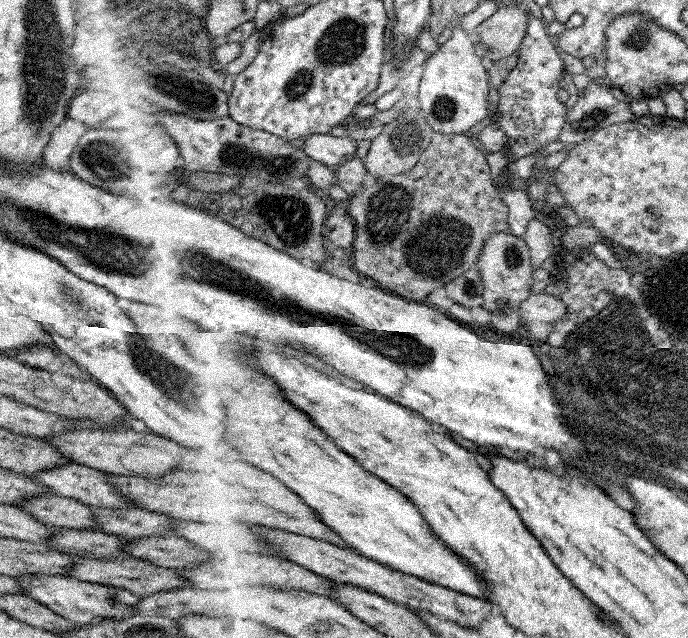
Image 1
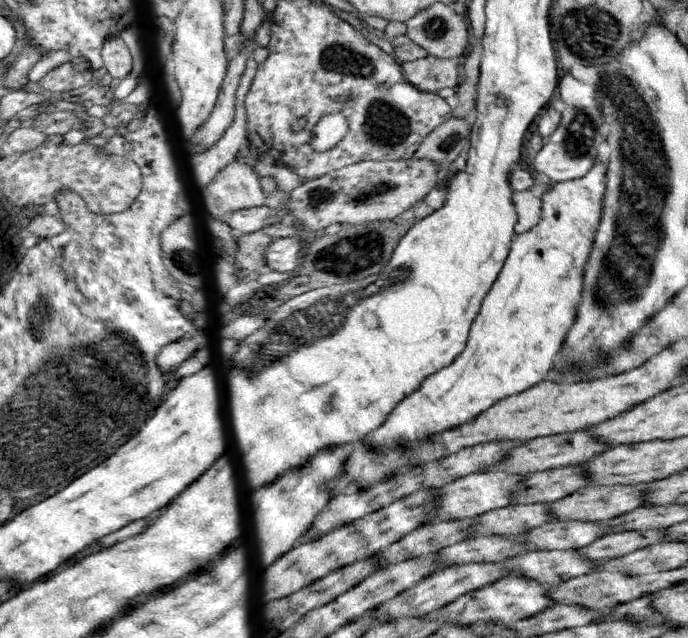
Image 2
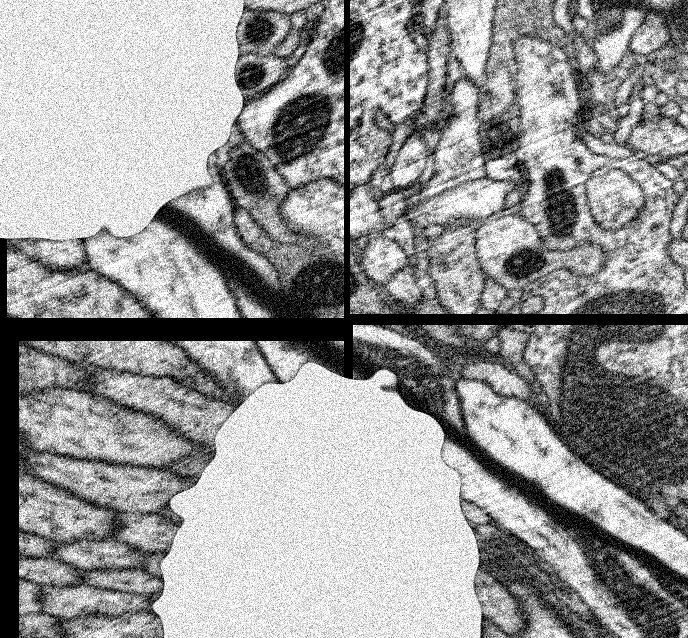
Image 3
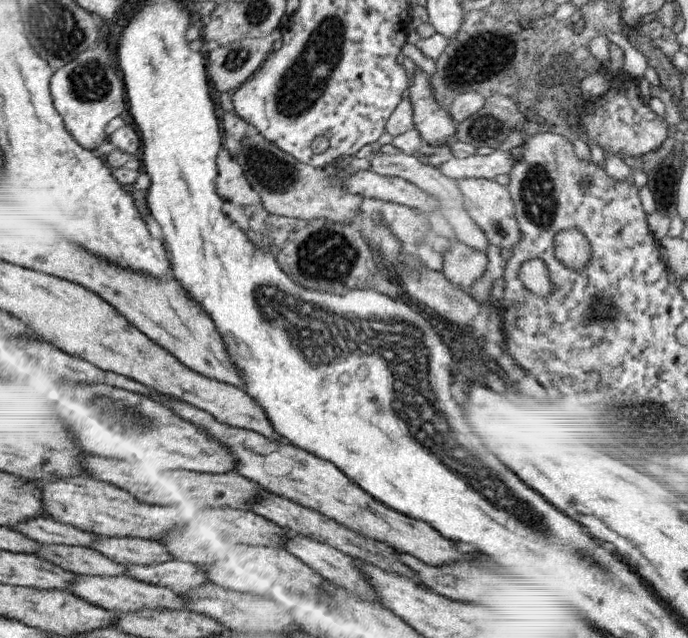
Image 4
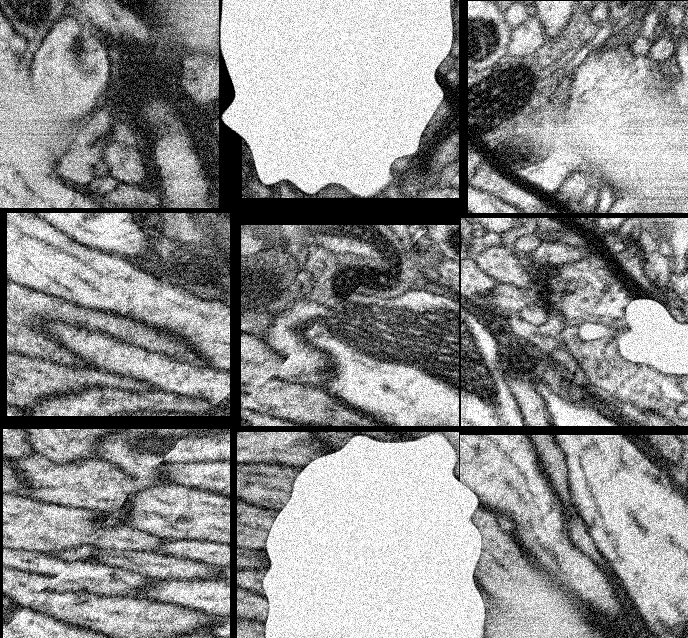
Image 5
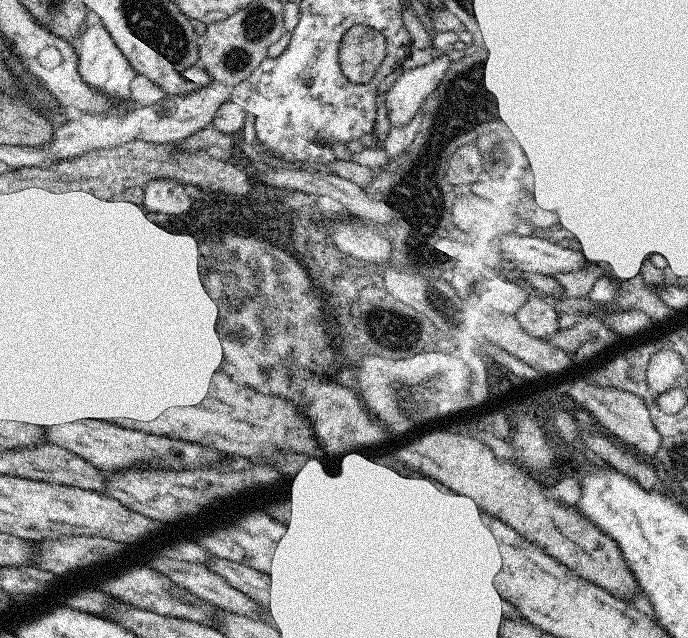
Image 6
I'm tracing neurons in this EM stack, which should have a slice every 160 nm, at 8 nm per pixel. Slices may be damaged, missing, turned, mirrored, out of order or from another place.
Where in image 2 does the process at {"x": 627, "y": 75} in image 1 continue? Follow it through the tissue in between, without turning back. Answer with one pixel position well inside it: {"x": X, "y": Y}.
{"x": 60, "y": 79}

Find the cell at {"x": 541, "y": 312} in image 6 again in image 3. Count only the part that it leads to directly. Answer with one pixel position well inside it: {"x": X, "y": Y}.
{"x": 459, "y": 282}

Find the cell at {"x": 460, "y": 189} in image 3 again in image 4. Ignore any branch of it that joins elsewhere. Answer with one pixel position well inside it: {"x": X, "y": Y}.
{"x": 477, "y": 166}

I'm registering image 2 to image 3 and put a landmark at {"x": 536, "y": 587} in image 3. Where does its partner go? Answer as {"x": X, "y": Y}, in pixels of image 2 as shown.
{"x": 235, "y": 591}

